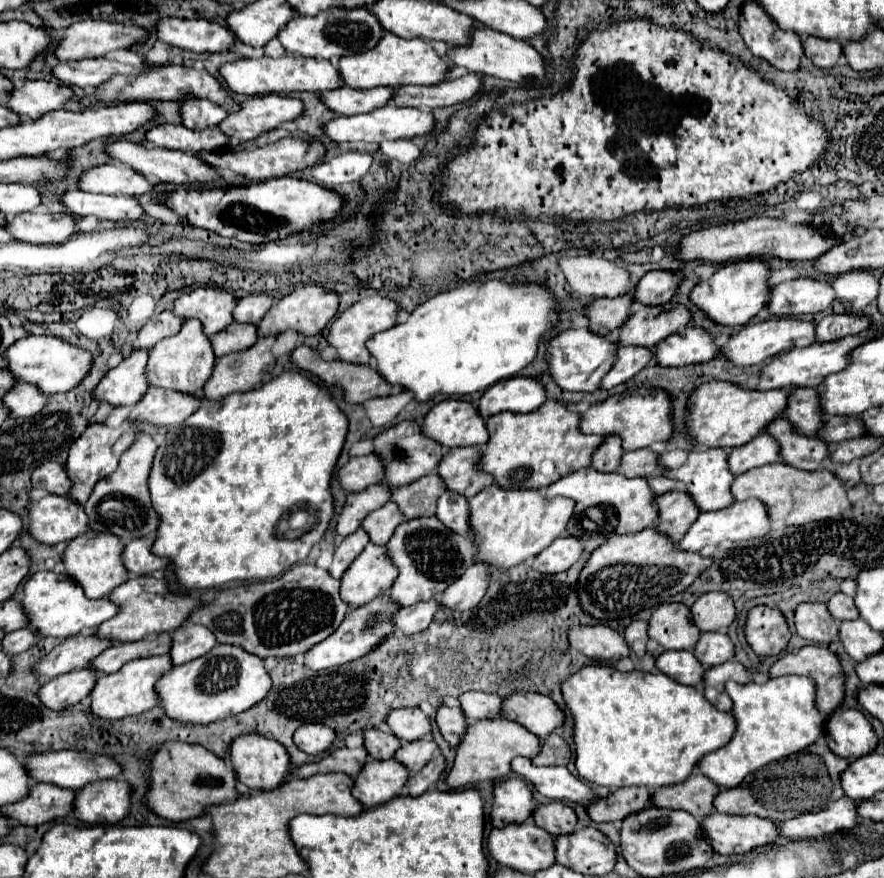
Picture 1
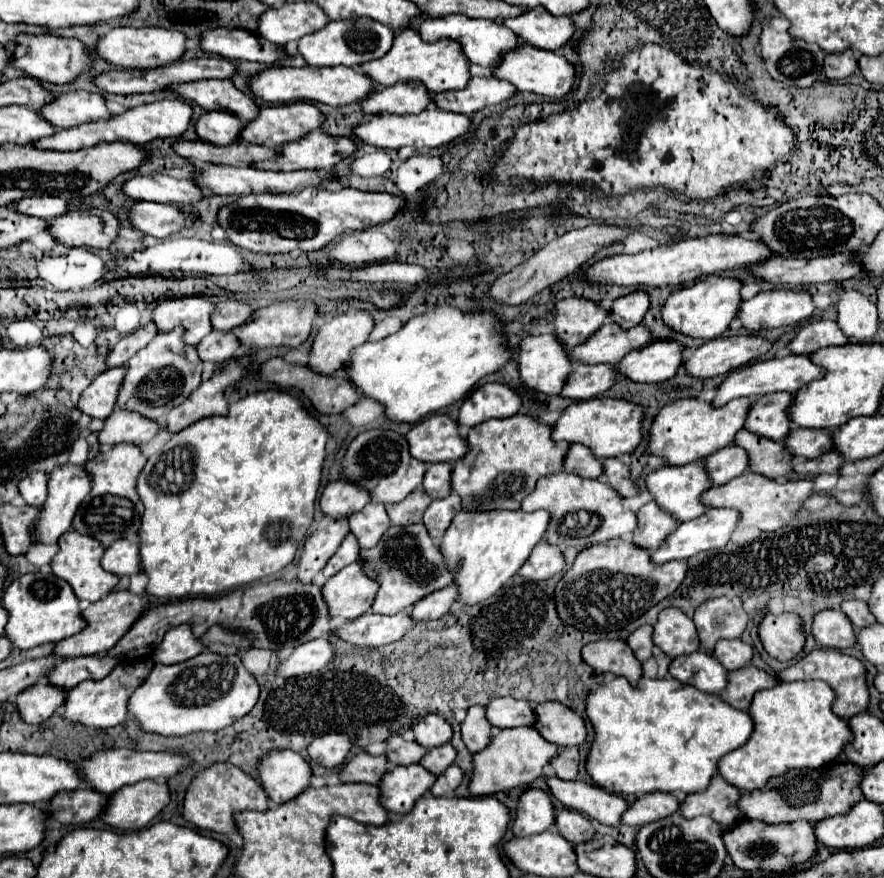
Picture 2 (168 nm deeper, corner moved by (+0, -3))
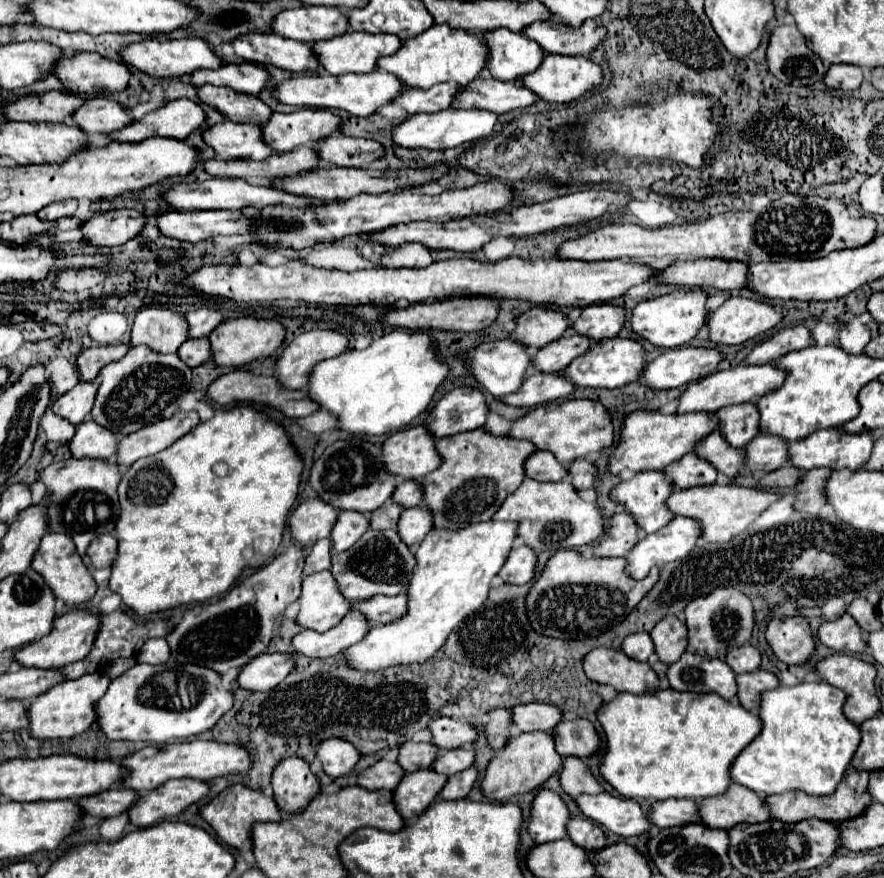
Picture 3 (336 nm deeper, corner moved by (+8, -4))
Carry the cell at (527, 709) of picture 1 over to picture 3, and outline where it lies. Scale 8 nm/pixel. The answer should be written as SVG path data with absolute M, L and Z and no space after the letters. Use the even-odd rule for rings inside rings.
M586 719L578 721L562 721L558 729L554 729L554 739L556 739L556 751L562 757L592 757L598 753L602 741L594 725Z

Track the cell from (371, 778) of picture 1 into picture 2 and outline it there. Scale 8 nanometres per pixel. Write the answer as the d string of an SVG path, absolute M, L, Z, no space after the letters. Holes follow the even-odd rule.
M420 764L394 766L378 784L380 804L390 816L402 816L410 812L414 802L430 790L434 780L436 776L424 770Z

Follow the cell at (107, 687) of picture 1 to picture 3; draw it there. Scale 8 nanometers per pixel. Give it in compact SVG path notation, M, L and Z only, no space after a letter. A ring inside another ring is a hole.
M92 673L92 675L82 675L74 681L62 681L50 687L46 693L40 693L38 697L34 697L34 701L28 705L26 731L34 739L70 739L78 733L84 733L96 721L94 705L106 693L108 683L110 679L104 673Z

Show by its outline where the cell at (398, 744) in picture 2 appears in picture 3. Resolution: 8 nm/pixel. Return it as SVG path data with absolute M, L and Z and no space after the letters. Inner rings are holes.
M412 743L400 747L398 763L404 771L420 771L420 769L432 769L432 761L438 757L438 747L432 743Z

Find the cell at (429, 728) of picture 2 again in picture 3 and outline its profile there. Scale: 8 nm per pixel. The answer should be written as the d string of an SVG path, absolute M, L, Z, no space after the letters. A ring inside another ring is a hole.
M438 717L430 721L428 729L432 731L432 743L440 749L458 749L462 745L472 745L478 739L478 731L474 725L464 723L460 719Z

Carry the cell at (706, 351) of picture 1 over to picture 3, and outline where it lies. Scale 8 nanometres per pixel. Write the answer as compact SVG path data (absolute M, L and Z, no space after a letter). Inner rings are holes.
M606 339L606 341L598 341L598 343L592 343L590 349L574 359L564 371L564 377L574 385L574 387L602 387L602 389L616 389L616 387L622 387L626 383L632 383L632 381L638 381L638 375L642 373L642 367L646 365L642 361L644 357L644 349L638 341L634 339Z

